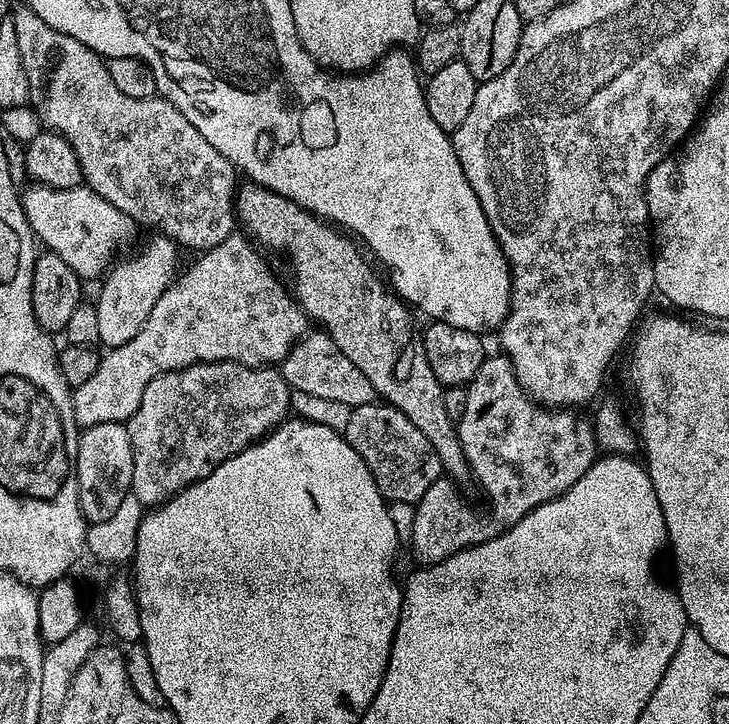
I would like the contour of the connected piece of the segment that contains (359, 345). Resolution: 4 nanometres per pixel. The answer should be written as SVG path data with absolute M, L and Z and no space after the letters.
M251 182L241 183L236 189L236 219L242 228L244 224L243 231L257 245L288 255L288 268L292 271L290 291L296 303L307 314L309 321L316 323L317 320L320 323L317 325L327 332L328 337L342 350L342 354L346 354L346 358L350 358L350 362L354 362L354 366L358 366L358 370L362 370L362 374L370 378L370 386L374 386L377 397L406 414L406 418L410 418L410 422L414 422L414 426L418 426L418 430L426 434L426 442L430 442L430 446L434 446L438 454L443 475L460 486L464 486L467 480L471 481L472 466L462 450L460 433L457 425L446 414L445 385L434 378L434 370L430 370L430 362L426 362L421 333L418 328L416 332L412 325L413 313L409 305L385 281L385 285L380 281L379 274L368 265L369 257L356 249L357 241L329 221L306 211L290 198L274 194L274 190Z

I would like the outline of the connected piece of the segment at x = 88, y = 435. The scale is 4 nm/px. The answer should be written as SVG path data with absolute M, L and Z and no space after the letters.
M102 422L98 426L90 426L80 432L78 454L76 455L76 477L78 478L78 502L82 506L82 514L89 525L106 522L118 510L122 500L131 493L134 478L134 450L130 450L130 434L124 422Z

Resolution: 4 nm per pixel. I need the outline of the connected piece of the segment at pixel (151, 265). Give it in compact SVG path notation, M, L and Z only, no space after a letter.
M163 234L153 236L156 237L145 246L144 252L130 257L129 260L117 259L103 277L104 285L100 288L100 297L95 297L94 303L98 310L100 344L105 349L117 348L130 342L130 338L134 338L134 334L142 330L142 322L146 322L146 318L150 318L150 310L154 310L154 302L162 298L162 294L178 275L176 241Z

